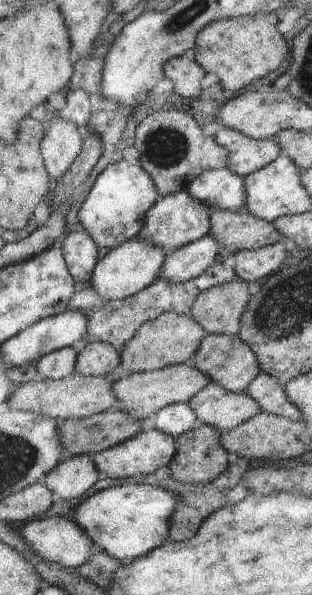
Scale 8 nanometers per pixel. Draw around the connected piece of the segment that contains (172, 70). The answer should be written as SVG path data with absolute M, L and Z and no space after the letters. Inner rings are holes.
M187 55L174 57L169 60L164 67L165 76L174 84L174 92L182 98L196 98L202 95L204 90L204 77L207 72L194 60Z

